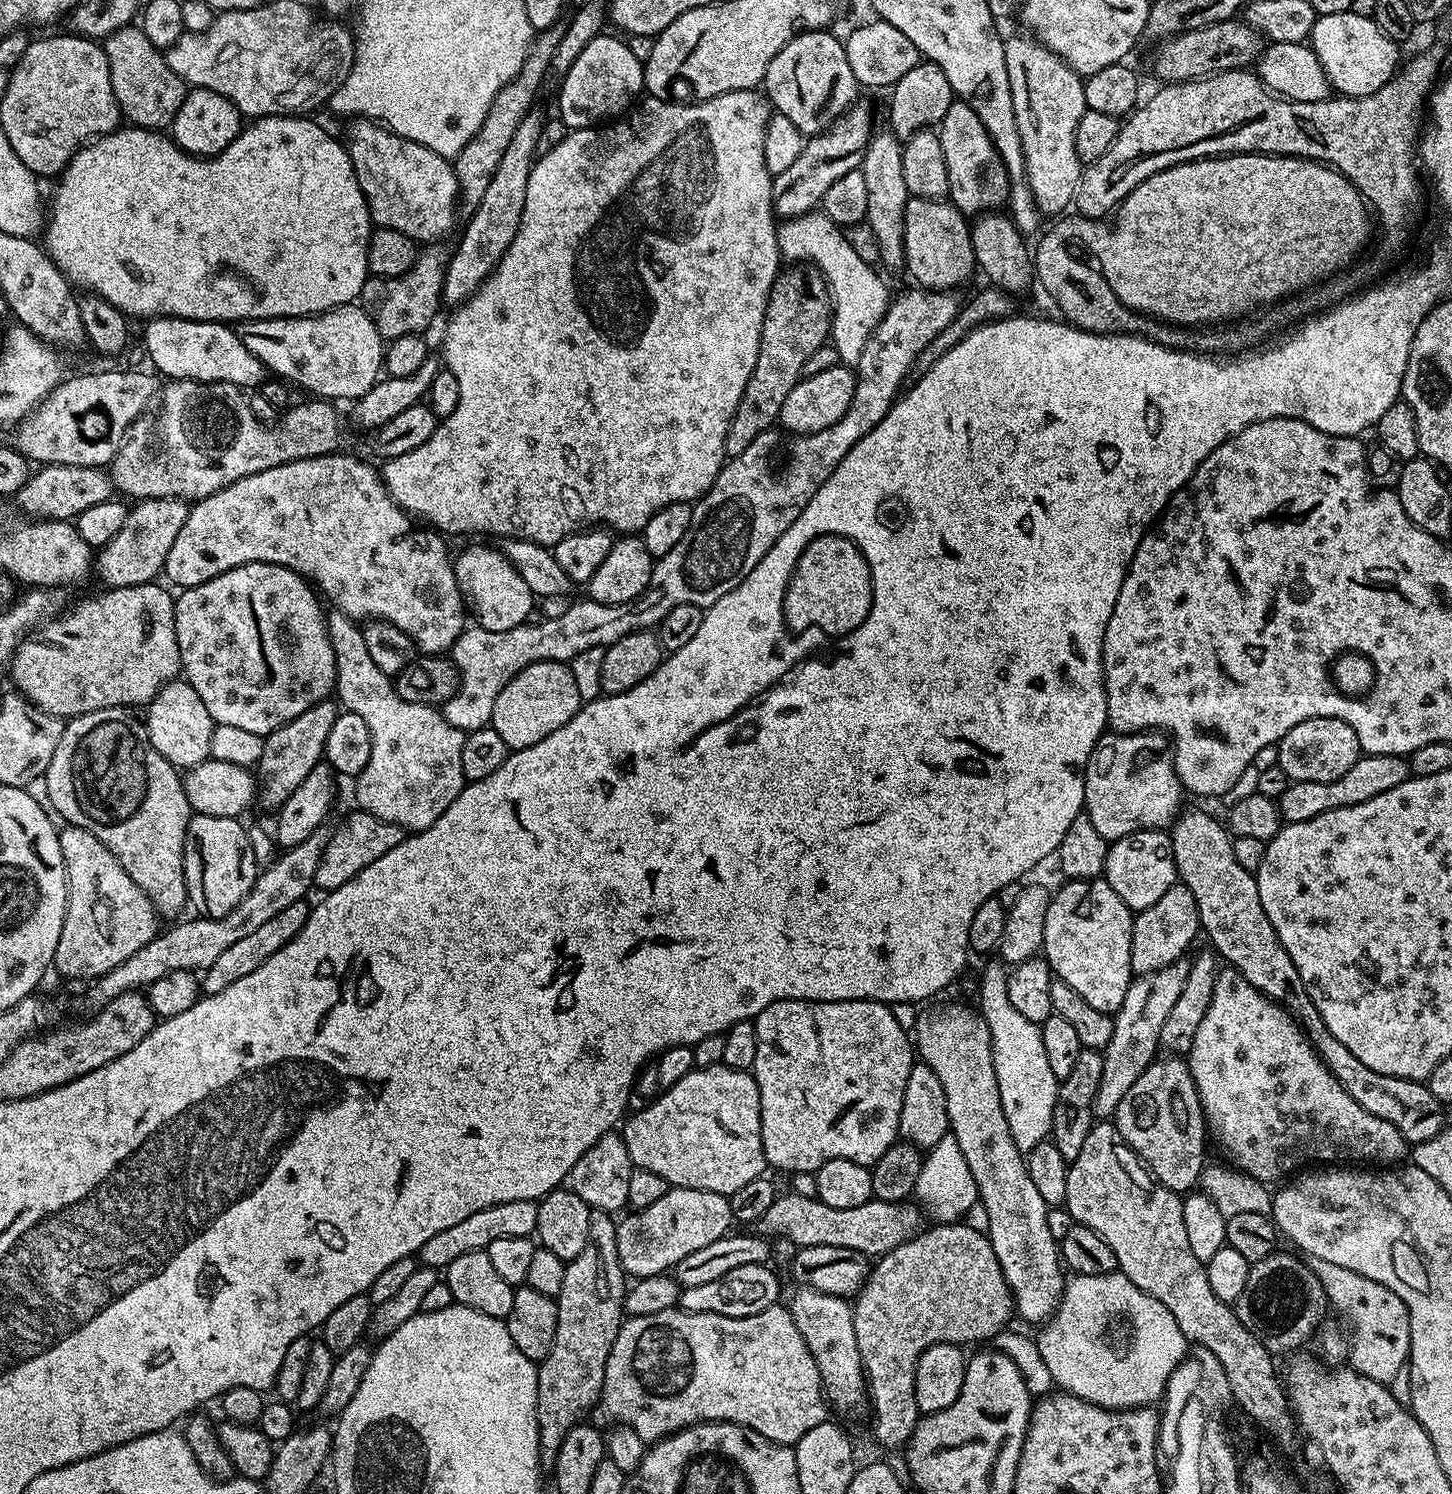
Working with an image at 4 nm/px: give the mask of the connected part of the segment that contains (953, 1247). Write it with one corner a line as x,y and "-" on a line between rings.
964,1222
937,1223
932,1227
879,1257
852,1304
854,1338
858,1338
870,1412
872,1408
872,1436
884,1448
903,1449
922,1415
914,1398
914,1374
920,1355
935,1344
969,1346
975,1340
991,1341
1009,1327
1008,1319
1014,1316
1012,1289
998,1266
987,1235
972,1230

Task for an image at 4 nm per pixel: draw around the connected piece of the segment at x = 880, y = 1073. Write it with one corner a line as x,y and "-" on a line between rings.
779,1000
754,1017
758,1054
754,1054
751,1066
752,1077
760,1091
760,1117
762,1118
762,1150
765,1161
785,1174
794,1172
816,1172
826,1162
834,1158
846,1158
869,1166
876,1164
890,1146
897,1143
900,1136
900,1115
902,1114
902,1094
906,1094
906,1078
914,1063
914,1044
909,1033
898,1026
891,1007
879,1004
877,1000
843,1000
842,1002
818,1002
817,1000

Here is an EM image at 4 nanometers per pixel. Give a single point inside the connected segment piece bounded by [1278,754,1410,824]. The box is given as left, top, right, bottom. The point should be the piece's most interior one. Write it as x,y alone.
1371,775

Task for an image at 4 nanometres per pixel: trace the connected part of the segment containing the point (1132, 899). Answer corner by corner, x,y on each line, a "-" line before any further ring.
1153,830
1126,834
1122,838
1111,841
1106,854
1103,879
1107,880
1114,890
1114,894
1118,894
1118,898
1122,898
1122,902
1126,902
1126,906
1132,909
1133,913
1138,913
1150,906
1154,906
1154,902
1158,902
1158,898
1162,898
1162,894
1166,894
1166,890
1170,890
1170,886
1177,883
1178,880
1176,863
1172,857
1171,835
1164,830

